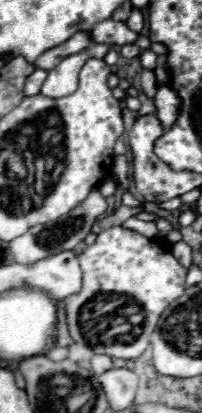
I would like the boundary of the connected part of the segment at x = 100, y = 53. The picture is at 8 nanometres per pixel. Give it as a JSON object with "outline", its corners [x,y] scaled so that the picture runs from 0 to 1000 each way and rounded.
{"outline":[[[446,107],[446,116],[426,116],[386,131],[327,136],[277,165],[257,165],[238,174],[238,189],[218,194],[218,208],[208,208],[198,228],[238,232],[238,237],[347,232],[386,213],[386,179],[406,169],[406,160],[446,140],[515,140],[535,121],[545,121],[535,107]]]}

